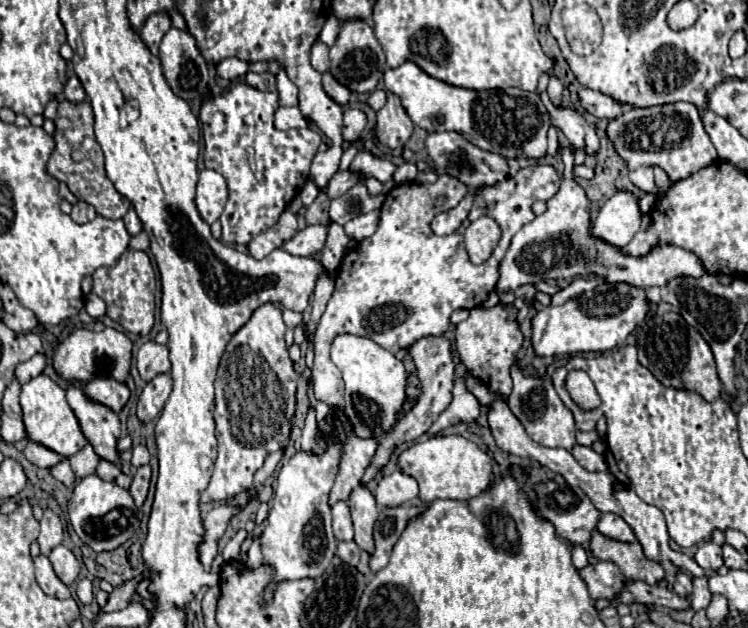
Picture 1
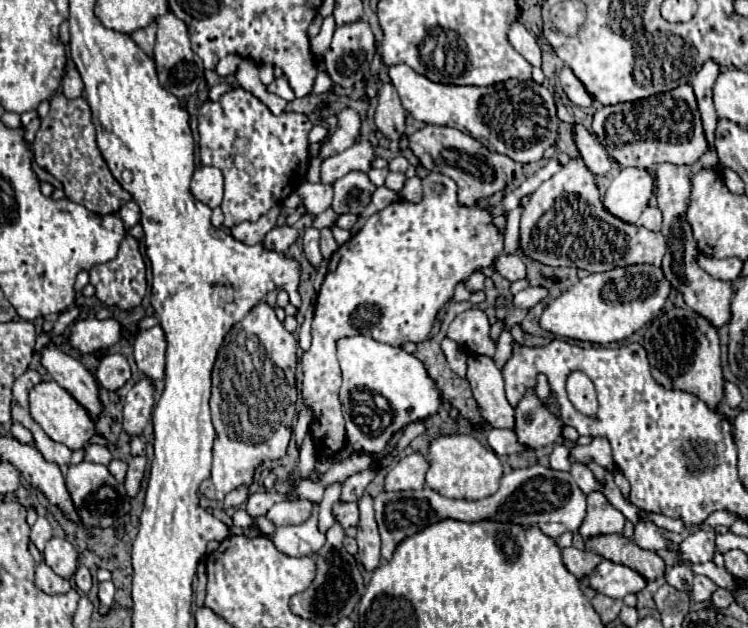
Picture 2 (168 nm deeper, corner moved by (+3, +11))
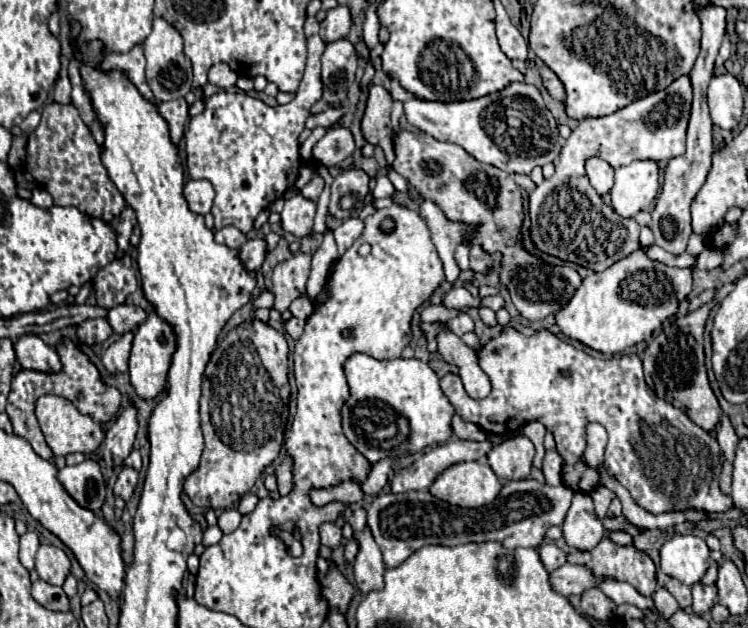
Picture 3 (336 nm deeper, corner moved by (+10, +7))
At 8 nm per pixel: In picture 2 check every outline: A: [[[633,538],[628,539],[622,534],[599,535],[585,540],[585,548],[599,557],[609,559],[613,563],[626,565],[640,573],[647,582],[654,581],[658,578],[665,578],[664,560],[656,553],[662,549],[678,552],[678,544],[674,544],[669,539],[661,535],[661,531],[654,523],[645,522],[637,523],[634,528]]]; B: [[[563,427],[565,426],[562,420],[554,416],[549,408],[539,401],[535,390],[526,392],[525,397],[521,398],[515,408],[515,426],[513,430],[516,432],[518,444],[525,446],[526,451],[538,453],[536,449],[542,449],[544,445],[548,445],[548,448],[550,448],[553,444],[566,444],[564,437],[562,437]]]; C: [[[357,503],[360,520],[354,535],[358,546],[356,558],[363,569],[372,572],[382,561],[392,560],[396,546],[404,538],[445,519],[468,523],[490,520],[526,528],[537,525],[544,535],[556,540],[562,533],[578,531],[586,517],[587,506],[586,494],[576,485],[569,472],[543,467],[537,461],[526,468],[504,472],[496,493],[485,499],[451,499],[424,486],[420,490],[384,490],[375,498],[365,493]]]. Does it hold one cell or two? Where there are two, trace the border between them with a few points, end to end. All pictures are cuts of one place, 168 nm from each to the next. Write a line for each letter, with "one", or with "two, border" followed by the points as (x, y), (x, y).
A: two, border (633, 538), (641, 548), (655, 552)
B: one
C: two, border (373, 498), (372, 508), (380, 538), (380, 555), (383, 560)

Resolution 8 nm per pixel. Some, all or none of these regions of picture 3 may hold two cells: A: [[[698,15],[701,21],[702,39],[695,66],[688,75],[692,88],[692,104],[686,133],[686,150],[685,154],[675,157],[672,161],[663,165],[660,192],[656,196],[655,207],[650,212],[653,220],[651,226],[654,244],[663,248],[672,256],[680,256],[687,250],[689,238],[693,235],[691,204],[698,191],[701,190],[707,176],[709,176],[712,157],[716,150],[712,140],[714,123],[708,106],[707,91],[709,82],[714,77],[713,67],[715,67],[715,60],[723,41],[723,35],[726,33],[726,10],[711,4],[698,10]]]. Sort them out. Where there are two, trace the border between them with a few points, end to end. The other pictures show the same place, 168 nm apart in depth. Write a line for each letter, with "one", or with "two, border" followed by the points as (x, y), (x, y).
A: one

